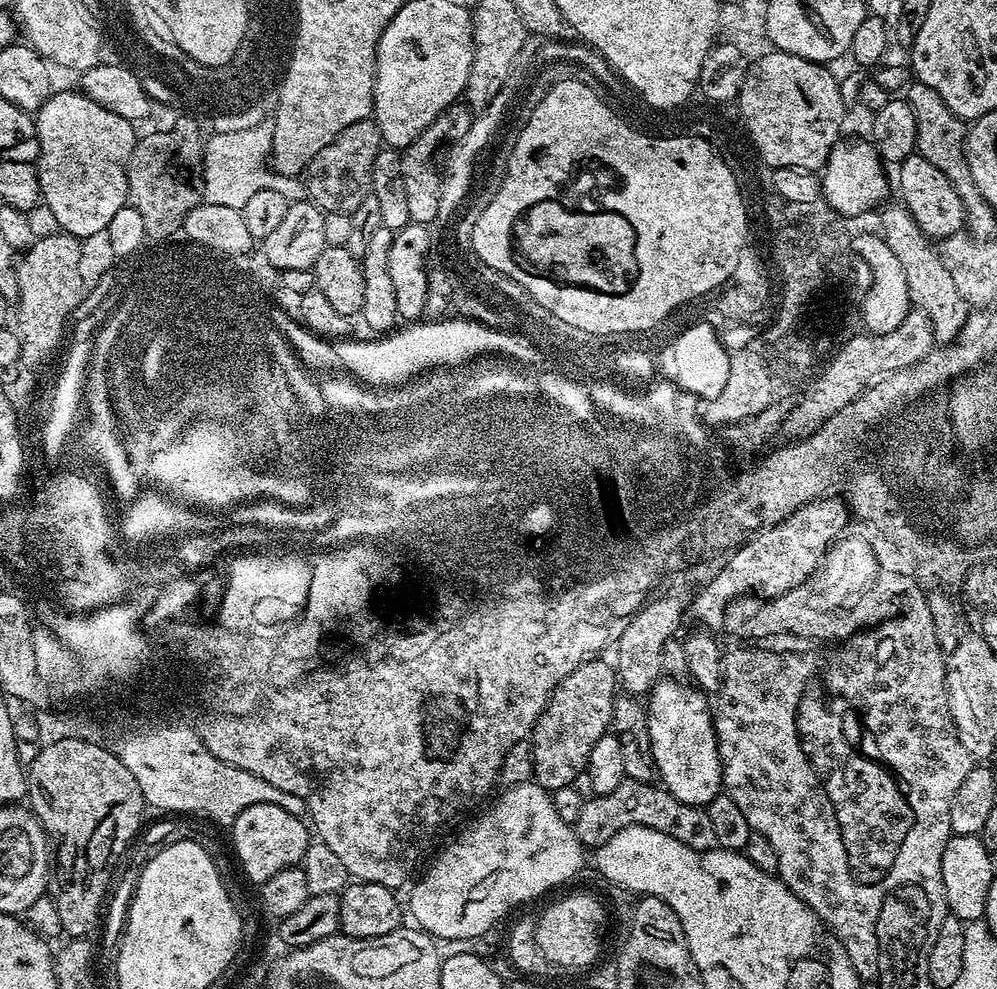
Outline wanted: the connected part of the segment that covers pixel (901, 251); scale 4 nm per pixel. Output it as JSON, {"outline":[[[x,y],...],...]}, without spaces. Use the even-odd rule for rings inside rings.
{"outline":[[[887,203],[879,211],[880,234],[905,271],[907,290],[913,307],[927,317],[935,341],[947,344],[955,340],[963,328],[970,313],[969,303],[956,290],[948,271],[940,261],[937,249],[922,234],[908,208],[903,203],[895,203]]]}

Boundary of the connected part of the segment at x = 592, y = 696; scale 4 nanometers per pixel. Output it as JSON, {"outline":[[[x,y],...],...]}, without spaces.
{"outline":[[[602,659],[586,661],[577,669],[575,678],[565,680],[552,693],[548,707],[530,733],[532,774],[535,783],[545,790],[575,785],[576,779],[585,775],[594,744],[609,735],[613,727],[612,711],[618,699],[618,677],[615,667]]]}

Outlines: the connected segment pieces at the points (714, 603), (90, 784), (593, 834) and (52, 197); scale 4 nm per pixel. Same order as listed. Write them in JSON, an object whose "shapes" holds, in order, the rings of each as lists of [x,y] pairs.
{"shapes":[[[[827,496],[804,504],[777,526],[765,527],[753,533],[738,551],[730,558],[730,566],[726,568],[724,576],[720,576],[710,590],[704,585],[697,591],[697,609],[693,613],[695,619],[710,624],[720,624],[722,606],[726,598],[744,590],[744,588],[760,588],[766,594],[776,594],[800,578],[816,571],[816,560],[824,548],[830,544],[834,532],[844,522],[846,502],[838,496]]],[[[55,740],[45,743],[32,760],[32,769],[27,769],[27,807],[40,820],[40,825],[48,833],[54,845],[54,863],[50,868],[47,891],[56,904],[58,915],[62,917],[62,930],[68,938],[88,938],[96,927],[102,924],[102,913],[114,884],[112,871],[120,860],[120,855],[128,848],[132,839],[137,839],[141,831],[140,815],[146,812],[144,795],[134,782],[134,774],[122,766],[122,762],[110,749],[99,742],[88,740]]],[[[627,778],[622,782],[622,786],[618,786],[618,790],[610,794],[589,795],[582,806],[582,814],[578,814],[574,831],[585,849],[595,850],[610,842],[614,834],[630,826],[646,826],[650,830],[670,834],[670,838],[699,852],[711,852],[716,848],[714,826],[710,822],[707,807],[682,802],[669,794],[667,788],[655,783],[643,784]]],[[[73,90],[73,92],[53,91],[52,97],[40,107],[39,112],[35,113],[34,119],[36,122],[36,137],[40,140],[38,171],[40,173],[42,203],[50,206],[50,211],[54,214],[54,218],[58,218],[61,229],[63,229],[67,235],[83,238],[92,234],[98,234],[99,231],[107,229],[110,218],[114,218],[114,214],[118,214],[118,210],[122,210],[126,206],[128,199],[128,159],[138,139],[138,132],[132,129],[135,128],[133,121],[127,120],[126,118],[118,118],[118,114],[110,114],[110,110],[98,106],[98,102],[86,98],[83,92],[79,90]]]]}

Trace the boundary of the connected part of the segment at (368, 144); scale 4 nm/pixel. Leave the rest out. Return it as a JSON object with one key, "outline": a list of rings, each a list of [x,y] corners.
{"outline":[[[369,118],[362,122],[354,122],[354,126],[346,126],[330,146],[318,150],[308,163],[306,177],[306,196],[312,203],[320,207],[320,211],[346,212],[351,214],[362,205],[362,200],[370,195],[372,187],[372,171],[374,158],[378,158],[382,147],[380,131],[375,119]]]}

